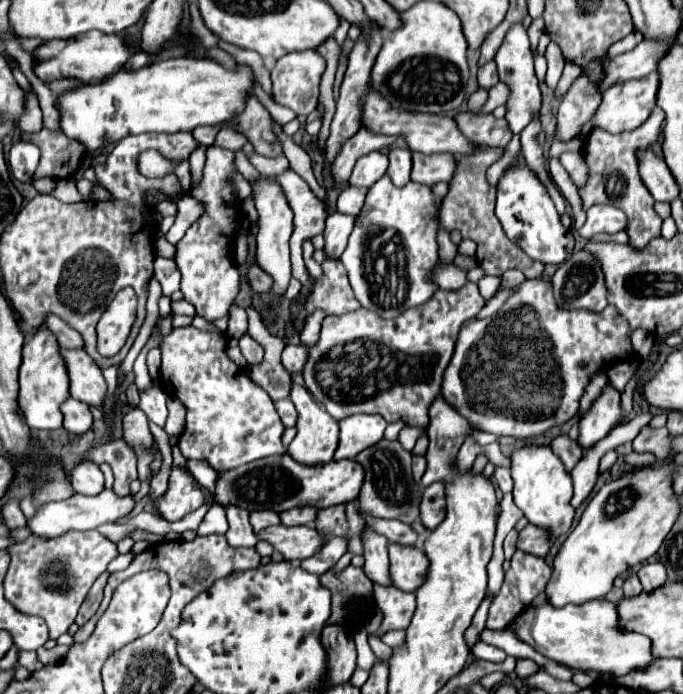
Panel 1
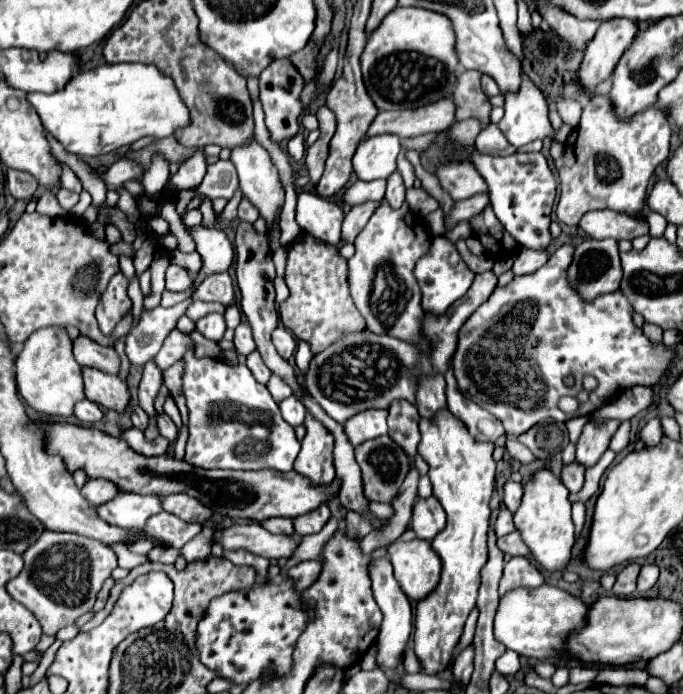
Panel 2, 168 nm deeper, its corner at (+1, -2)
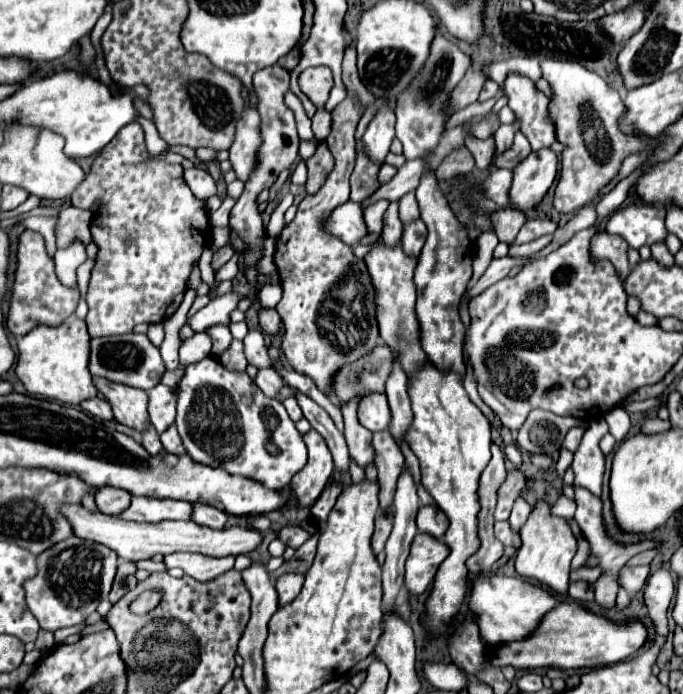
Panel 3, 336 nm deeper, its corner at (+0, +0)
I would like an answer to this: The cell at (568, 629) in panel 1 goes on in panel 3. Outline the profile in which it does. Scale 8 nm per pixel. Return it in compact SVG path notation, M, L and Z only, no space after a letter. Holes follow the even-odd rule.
M480 574L472 580L470 596L468 596L468 612L474 614L480 636L496 646L504 642L514 642L526 638L532 630L536 630L540 618L556 606L556 600L550 592L540 586L526 584L518 576L498 576L498 574Z

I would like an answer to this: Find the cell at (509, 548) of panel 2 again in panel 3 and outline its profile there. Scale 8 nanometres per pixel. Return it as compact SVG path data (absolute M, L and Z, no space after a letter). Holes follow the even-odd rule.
M494 522L494 536L504 544L512 548L520 548L520 536L516 536L508 522Z

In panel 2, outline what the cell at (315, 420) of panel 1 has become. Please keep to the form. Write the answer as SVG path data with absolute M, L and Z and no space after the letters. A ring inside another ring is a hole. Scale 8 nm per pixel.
M309 412L305 416L305 428L307 434L301 440L301 452L293 468L299 474L311 478L313 484L329 484L335 478L335 466L333 466L335 438Z

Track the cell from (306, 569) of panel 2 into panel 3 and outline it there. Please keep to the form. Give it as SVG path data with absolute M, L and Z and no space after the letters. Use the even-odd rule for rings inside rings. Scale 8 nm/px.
M284 574L276 580L276 592L278 592L278 606L286 606L288 602L292 602L300 590L302 590L302 582L304 576L302 574Z

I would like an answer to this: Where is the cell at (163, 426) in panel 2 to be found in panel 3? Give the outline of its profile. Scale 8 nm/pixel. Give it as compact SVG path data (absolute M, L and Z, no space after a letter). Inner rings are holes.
M170 426L170 428L160 436L160 440L162 440L162 446L164 446L164 450L166 450L168 454L174 454L174 456L184 456L184 454L186 454L186 450L184 450L184 446L182 446L182 440L180 440L180 436L178 436L178 432L176 432L176 426Z

